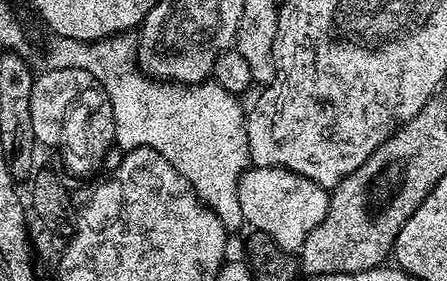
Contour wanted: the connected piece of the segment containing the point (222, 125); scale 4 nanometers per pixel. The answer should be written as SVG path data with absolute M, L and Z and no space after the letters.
M127 33L113 34L110 38L100 38L97 42L82 42L80 40L70 40L69 38L51 39L52 43L48 46L48 63L47 69L64 69L64 68L80 68L88 72L93 80L98 83L104 92L107 105L110 107L110 113L115 122L115 145L121 146L121 151L127 152L136 150L140 146L150 148L154 152L158 152L166 160L170 160L170 164L174 167L184 179L192 185L192 189L196 191L201 202L205 206L210 207L218 216L218 220L222 220L224 229L229 232L235 232L239 226L245 225L244 217L242 216L242 208L238 205L238 184L244 171L249 169L250 159L248 157L248 119L246 117L245 107L240 107L241 99L235 94L231 94L226 88L222 88L216 81L209 80L207 82L198 82L195 84L177 84L175 82L161 82L153 80L141 70L140 65L136 63L136 44L135 41Z

